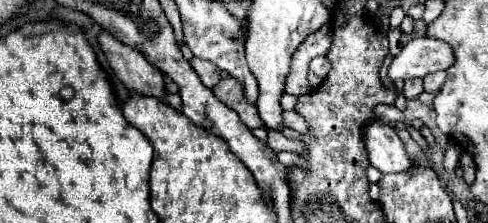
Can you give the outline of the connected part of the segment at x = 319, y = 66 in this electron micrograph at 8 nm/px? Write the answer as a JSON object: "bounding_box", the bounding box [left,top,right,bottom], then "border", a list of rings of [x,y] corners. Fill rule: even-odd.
{"bounding_box":[309,55,331,79],"border":[[[321,55],[321,57],[315,57],[313,61],[311,61],[311,65],[309,65],[309,69],[317,75],[317,77],[321,77],[321,79],[325,79],[327,77],[327,73],[329,73],[329,69],[331,69],[331,61],[327,59],[327,55]]]}

